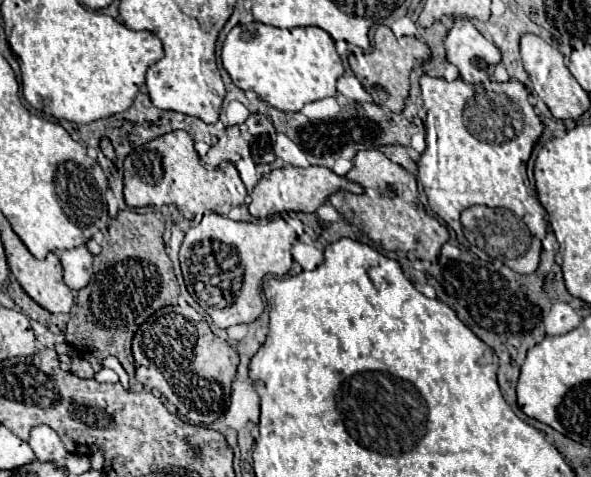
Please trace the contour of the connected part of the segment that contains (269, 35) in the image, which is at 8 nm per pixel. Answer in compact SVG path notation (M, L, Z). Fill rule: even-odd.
M249 23L237 25L231 29L223 43L221 61L225 71L229 73L231 81L243 91L255 91L259 99L267 101L279 111L301 111L305 103L319 101L325 97L333 97L337 93L335 81L345 73L343 63L335 51L335 41L327 31L321 27L293 27L293 29L279 29L265 23Z

